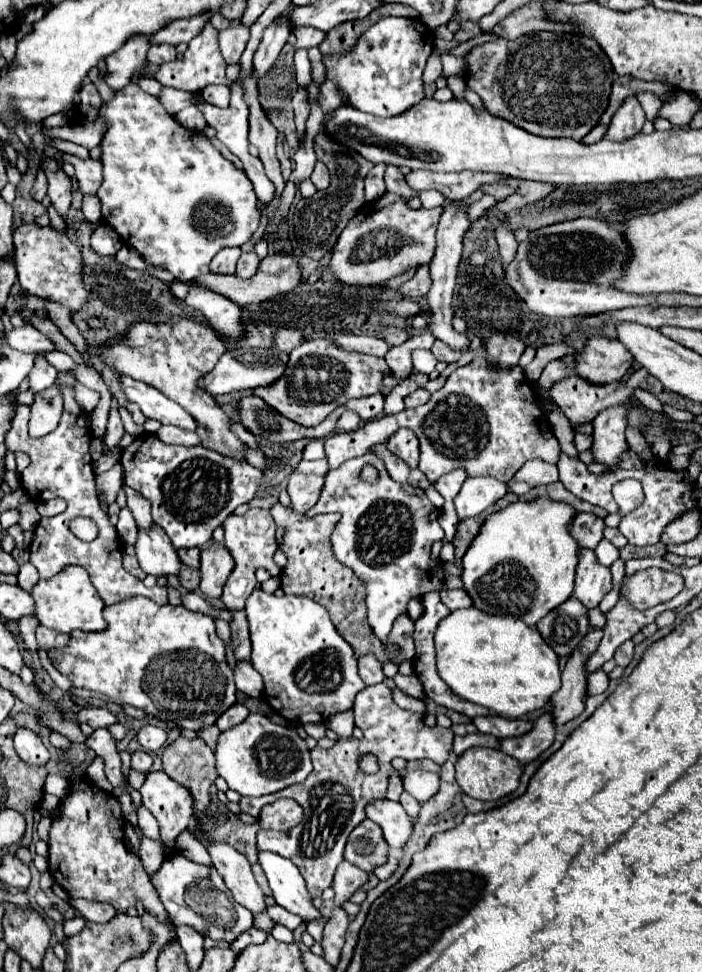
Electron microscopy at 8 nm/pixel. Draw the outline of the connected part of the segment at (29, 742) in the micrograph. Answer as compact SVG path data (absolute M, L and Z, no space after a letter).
M19 729L15 733L15 751L29 765L47 765L50 759L50 753L40 737L29 729Z

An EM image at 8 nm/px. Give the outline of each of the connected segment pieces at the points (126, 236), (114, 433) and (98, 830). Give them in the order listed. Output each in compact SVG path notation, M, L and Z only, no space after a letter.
M131 83L115 93L115 97L101 107L107 119L107 133L101 143L103 155L103 183L97 191L101 201L101 221L107 223L123 243L139 251L141 259L151 265L165 267L175 279L189 283L210 272L211 259L225 247L239 247L251 239L259 227L259 207L251 181L243 169L235 167L221 151L199 131L185 129L167 115L157 97L145 93Z
M112 397L107 429L104 437L104 445L109 448L117 447L125 434L125 429L119 415L119 407L117 399Z
M75 779L71 781L71 791L69 795L59 803L59 815L53 819L53 827L49 833L49 871L51 877L57 885L61 885L71 899L87 899L87 901L97 901L97 903L109 903L115 907L117 913L127 913L129 905L135 905L137 901L143 903L145 909L155 913L159 919L165 919L165 907L157 897L157 891L153 889L149 875L145 873L139 857L131 855L125 849L123 843L123 827L125 819L121 813L119 801L111 795L105 793L85 779Z

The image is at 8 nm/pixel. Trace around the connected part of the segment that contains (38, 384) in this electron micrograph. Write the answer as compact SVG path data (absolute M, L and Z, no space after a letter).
M37 355L35 365L33 365L31 373L29 373L29 381L31 381L29 389L37 393L37 391L43 391L43 389L51 387L55 383L55 379L57 379L57 373L59 371L49 361L39 359L39 355Z

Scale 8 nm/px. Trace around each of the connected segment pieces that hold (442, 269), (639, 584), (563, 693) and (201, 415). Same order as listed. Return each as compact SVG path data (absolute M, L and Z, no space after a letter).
M447 203L445 211L441 215L439 227L437 227L437 249L435 249L435 257L429 263L429 273L431 273L431 289L427 291L427 303L431 309L431 317L429 317L429 329L435 335L435 339L443 341L445 345L449 345L453 351L467 351L469 349L469 337L463 333L457 333L453 329L453 307L451 307L451 297L453 297L453 287L455 287L455 279L457 279L457 265L461 259L461 241L465 231L469 229L469 219L467 219L467 207L455 207L455 203Z
M645 569L623 579L619 597L627 599L635 609L649 609L673 599L683 589L683 577L661 569Z
M589 631L583 637L583 641L579 643L579 647L575 647L575 651L571 653L571 657L561 673L561 689L551 697L551 701L553 701L551 717L553 717L555 727L565 725L567 721L575 719L583 711L583 707L585 707L583 697L585 697L585 689L587 689L587 673L585 673L583 665L585 665L587 657L597 651L601 635L603 635L601 631Z
M173 319L169 323L159 325L131 325L125 337L115 339L107 349L101 351L99 359L115 367L123 375L129 375L159 389L163 395L167 395L169 399L177 401L183 409L187 409L199 425L197 435L201 437L203 447L219 451L227 457L243 459L243 443L237 439L235 433L229 431L229 417L223 413L223 409L215 403L215 399L209 393L197 389L197 381L203 377L203 373L209 373L215 367L223 353L223 341L209 327L193 319Z

